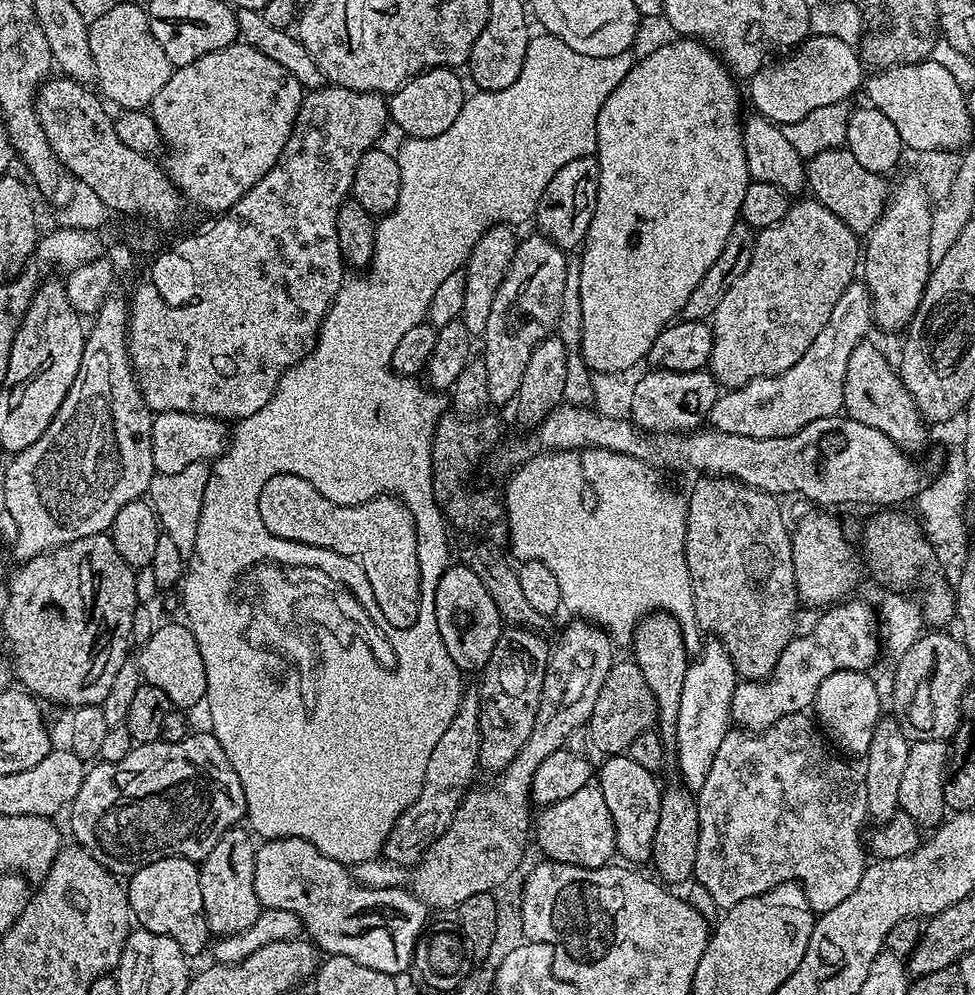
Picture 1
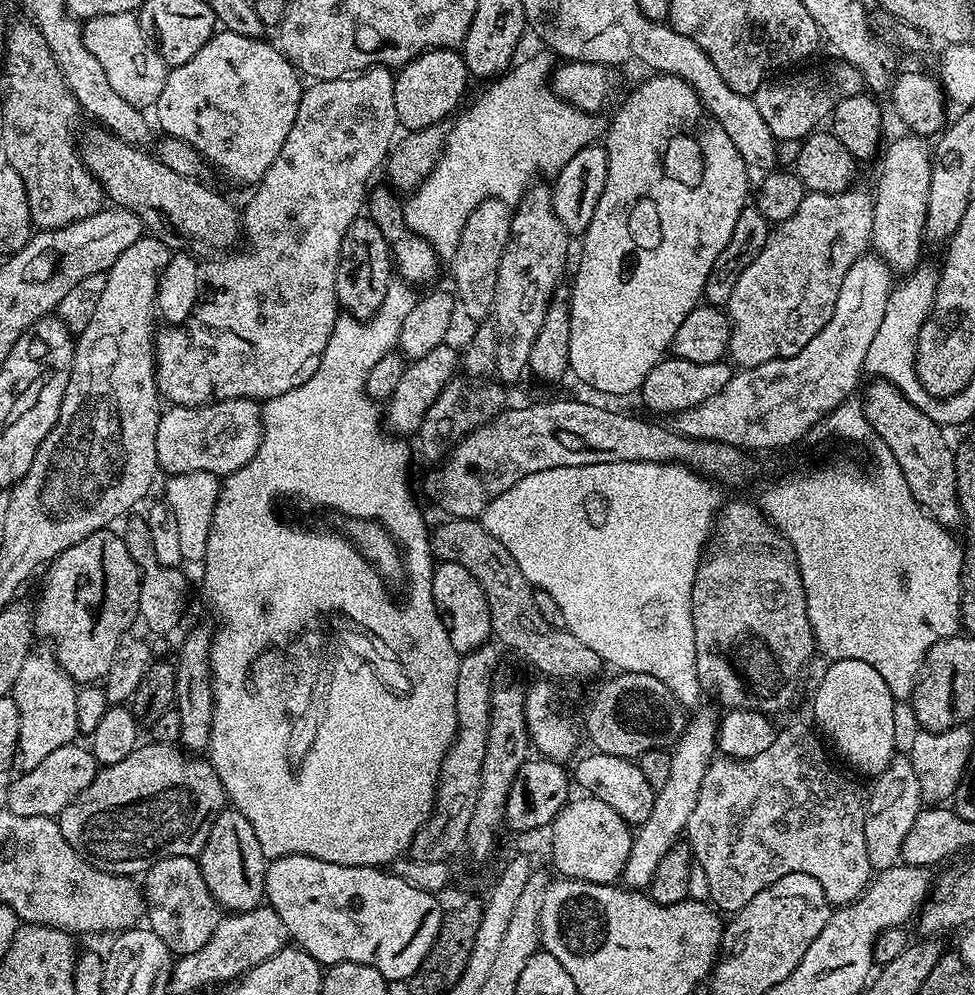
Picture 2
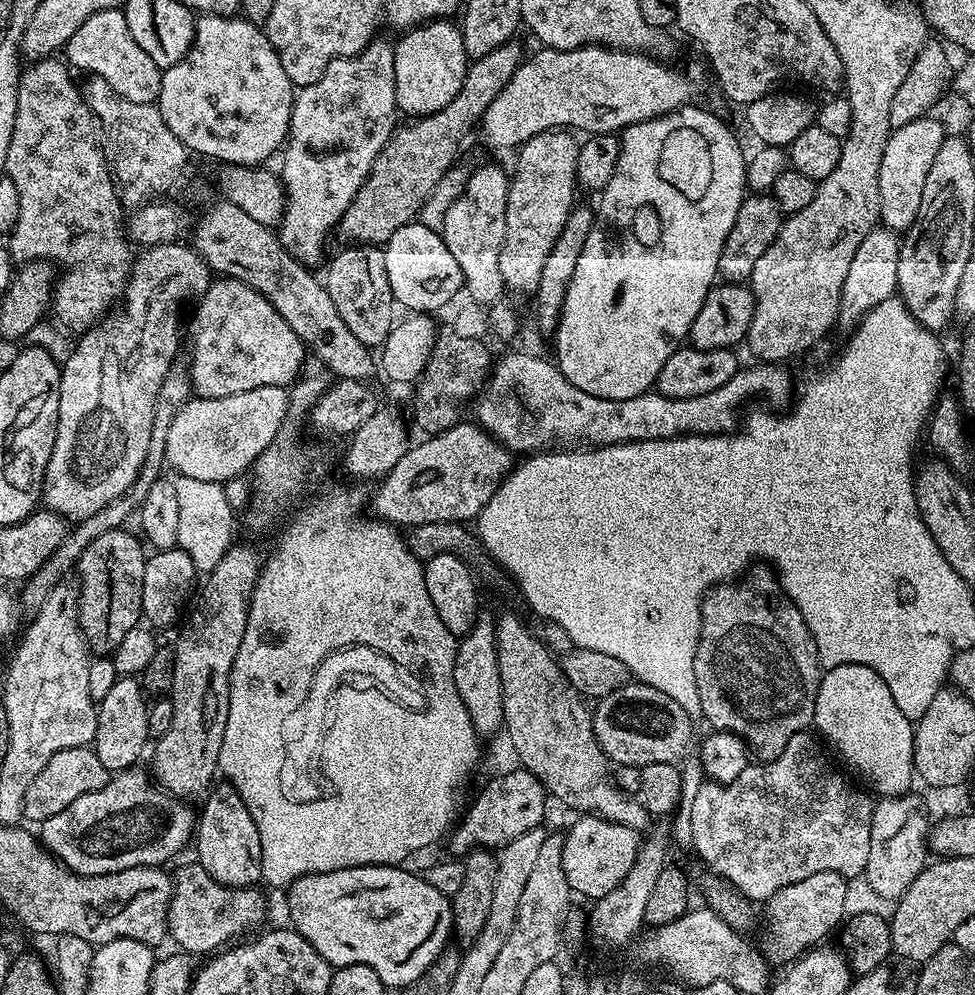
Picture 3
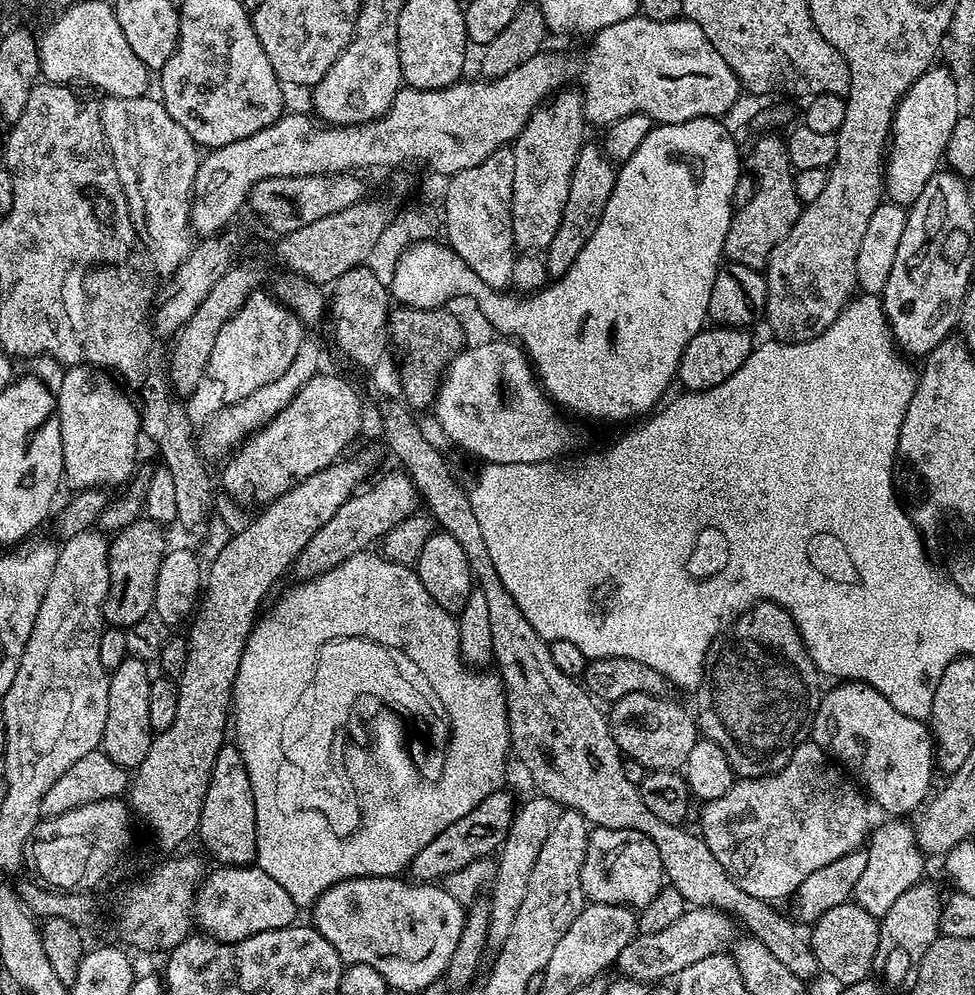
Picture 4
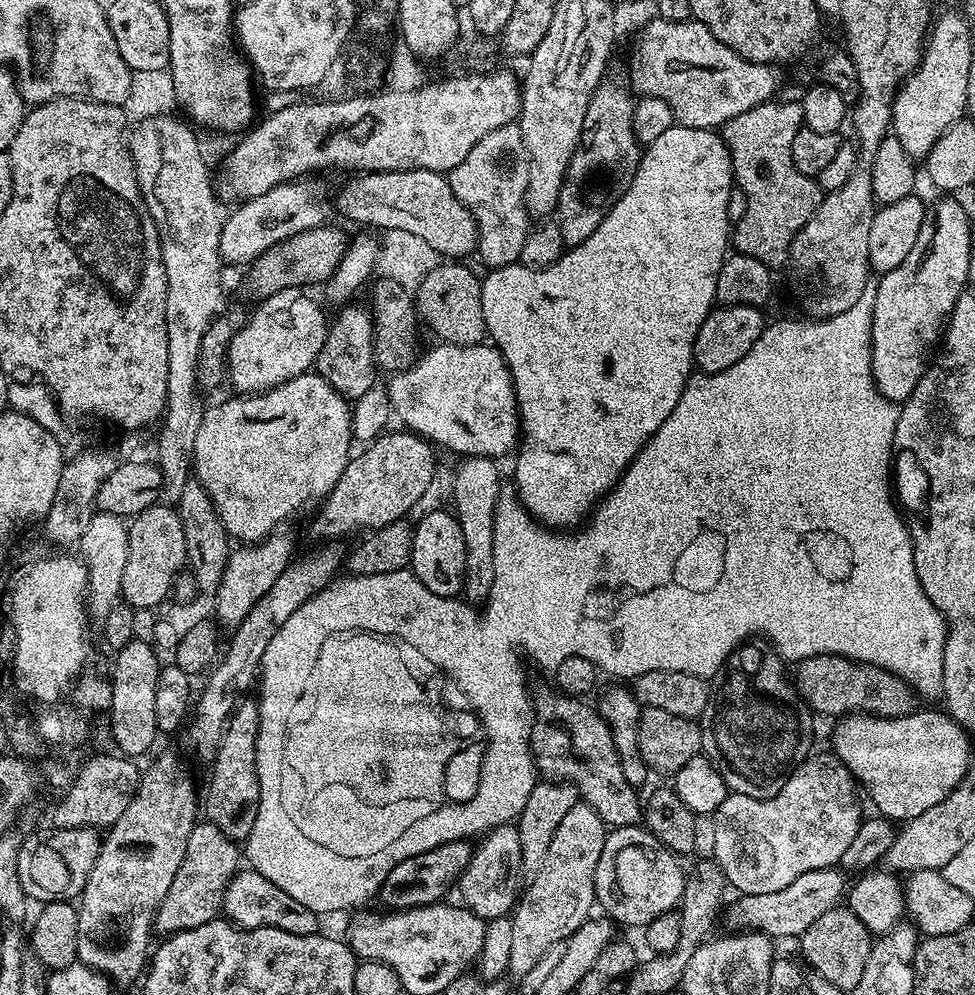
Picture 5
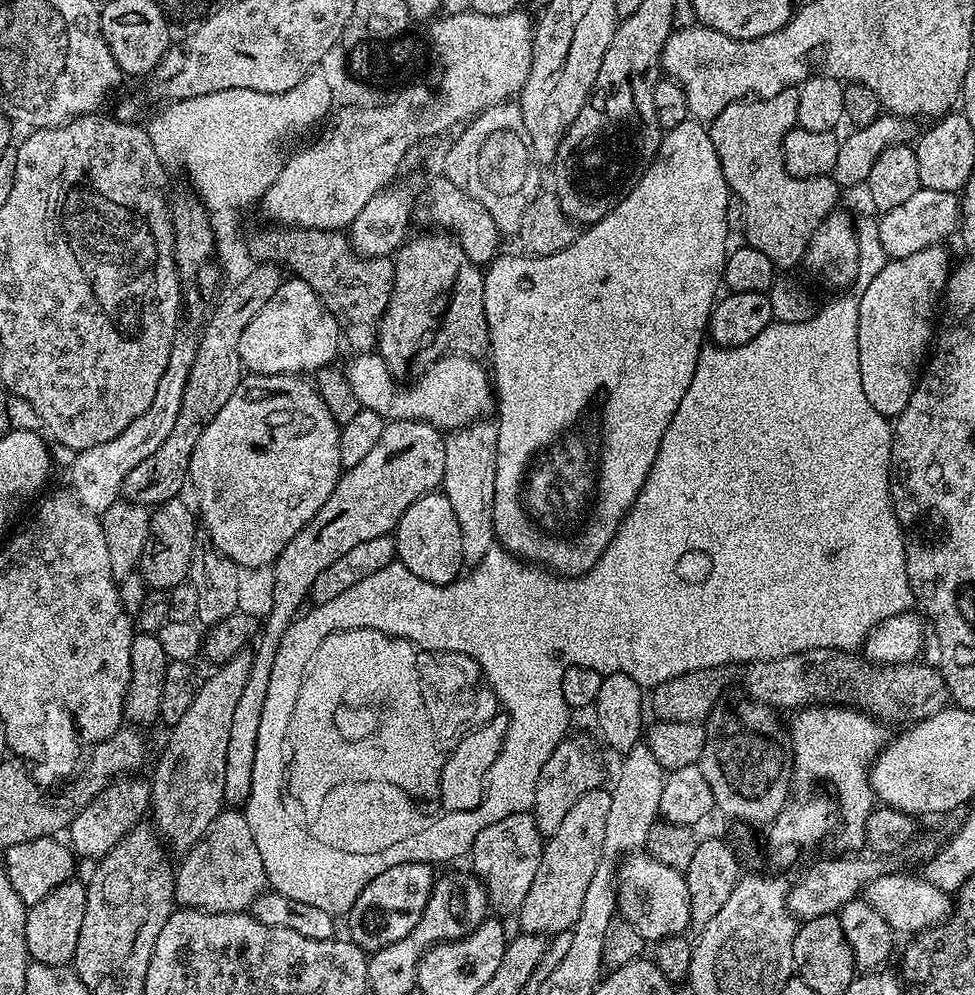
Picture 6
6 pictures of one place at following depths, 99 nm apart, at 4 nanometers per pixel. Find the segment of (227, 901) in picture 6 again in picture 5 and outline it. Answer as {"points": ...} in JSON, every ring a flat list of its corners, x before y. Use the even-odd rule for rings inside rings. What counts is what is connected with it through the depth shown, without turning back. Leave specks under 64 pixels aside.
{"points":[[197,822,186,842,186,858,182,858,182,866,178,866,178,874,174,874,174,882,170,882,170,890,166,890,166,898,162,898,156,911,154,928,157,933,185,932,188,928,202,926,221,915,224,892,242,864,241,849,239,852,236,848,239,848,237,841,222,834,218,826]]}

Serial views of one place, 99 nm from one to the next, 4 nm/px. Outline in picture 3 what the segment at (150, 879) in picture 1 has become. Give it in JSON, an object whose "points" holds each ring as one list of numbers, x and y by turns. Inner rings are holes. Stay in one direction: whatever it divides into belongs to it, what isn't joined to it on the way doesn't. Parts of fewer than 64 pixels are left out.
{"points":[[199,862,182,865,172,876,172,901,170,902,170,910,168,911,168,936,170,940,176,943,173,945,179,951,189,954,197,954,196,952,208,952,204,954,212,954,217,950,223,949,229,942,240,938,235,938,235,936,242,935,247,928,254,927,263,918,264,896,259,892,260,890,256,886,251,888,226,886,222,882,210,878,210,874,206,874,206,870]]}

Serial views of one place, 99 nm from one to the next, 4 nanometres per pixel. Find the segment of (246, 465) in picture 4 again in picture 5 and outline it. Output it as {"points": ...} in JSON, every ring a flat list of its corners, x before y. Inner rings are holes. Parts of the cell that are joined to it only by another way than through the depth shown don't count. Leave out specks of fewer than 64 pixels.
{"points":[[315,371,303,372,265,392,232,394,229,400,207,409,194,438,190,461,195,479,210,494,214,510,233,541,256,544,271,536,299,508,311,500,327,497,342,478,353,451,352,409,349,401,337,394]]}

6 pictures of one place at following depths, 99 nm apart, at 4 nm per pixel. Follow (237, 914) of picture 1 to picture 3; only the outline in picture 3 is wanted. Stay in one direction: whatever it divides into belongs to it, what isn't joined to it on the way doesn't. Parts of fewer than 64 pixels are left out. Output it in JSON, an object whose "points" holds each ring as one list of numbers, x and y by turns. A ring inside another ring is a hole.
{"points":[[220,782,203,797,202,803,204,809,199,809,194,833,194,848,196,844,196,852,200,855,197,856,199,864,206,870,206,874,210,874,210,878,226,886,251,888,259,885,262,880,262,842,258,838,258,826,254,826,254,818,250,818,250,810,246,810,246,802,242,802,231,784]]}

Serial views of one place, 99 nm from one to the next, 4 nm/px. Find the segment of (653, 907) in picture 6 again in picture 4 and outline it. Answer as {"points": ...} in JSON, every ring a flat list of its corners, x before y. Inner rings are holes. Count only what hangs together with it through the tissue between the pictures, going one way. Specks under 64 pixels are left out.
{"points":[[593,827,588,833,586,862,582,862,582,890,593,904,627,904,633,909,645,908,665,887,666,877,658,846,638,834,638,830,610,830]]}

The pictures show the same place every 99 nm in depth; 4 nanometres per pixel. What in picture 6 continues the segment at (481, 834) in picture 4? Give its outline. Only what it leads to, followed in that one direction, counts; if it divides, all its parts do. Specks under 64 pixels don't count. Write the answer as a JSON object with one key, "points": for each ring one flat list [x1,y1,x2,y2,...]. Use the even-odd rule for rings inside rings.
{"points":[[402,862,402,866,390,866,390,870,378,874,378,878,358,894,354,906,346,914,347,935,352,943,371,954,406,938,410,930,418,926,422,910,426,910,426,902,430,902,437,875,433,865,422,862]]}

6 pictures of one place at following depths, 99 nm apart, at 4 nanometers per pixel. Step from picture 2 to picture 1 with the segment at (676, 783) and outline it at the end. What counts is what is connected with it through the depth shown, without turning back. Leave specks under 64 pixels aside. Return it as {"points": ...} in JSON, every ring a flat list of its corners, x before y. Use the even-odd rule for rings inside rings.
{"points":[[715,638,709,641,695,653,686,670,686,682,682,682,682,706,678,708,674,737,679,779,683,787,693,794,699,793,710,774,710,766,714,766,720,756,722,738,726,738,733,723,732,699,738,683,734,662,724,645]]}

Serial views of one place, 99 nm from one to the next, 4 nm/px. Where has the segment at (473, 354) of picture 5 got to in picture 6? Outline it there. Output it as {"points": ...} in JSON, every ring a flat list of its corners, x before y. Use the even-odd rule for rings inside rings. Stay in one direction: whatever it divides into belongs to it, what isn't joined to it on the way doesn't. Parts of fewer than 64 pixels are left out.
{"points":[[356,354,346,367,346,375,350,382,350,390,354,390,354,398,358,398,361,408,369,408,385,418,392,420,424,420,441,430,467,428,483,421,494,412,494,384,490,379,490,372,479,363,479,359,471,356,444,356,435,360,419,378,413,379,407,388,407,383,401,382,386,366,386,362,379,354]]}

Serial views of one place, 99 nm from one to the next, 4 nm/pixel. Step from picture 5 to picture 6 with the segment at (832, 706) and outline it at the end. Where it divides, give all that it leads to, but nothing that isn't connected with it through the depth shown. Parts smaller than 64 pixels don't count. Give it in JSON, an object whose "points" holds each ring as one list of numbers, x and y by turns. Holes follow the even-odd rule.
{"points":[[815,648,809,652,799,652,777,660,753,660,743,669,744,684,752,695,749,697,755,703,766,704,774,710,781,710,780,708,799,710,805,706,831,702,841,706,851,706,888,726,893,726,892,724,911,726,917,720,930,718,941,712,943,708,949,707,948,686,939,667,932,665,931,668,928,664,920,664,921,662,885,666,857,656,851,651,838,648]]}

